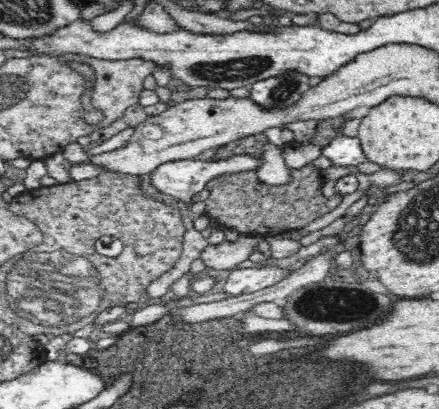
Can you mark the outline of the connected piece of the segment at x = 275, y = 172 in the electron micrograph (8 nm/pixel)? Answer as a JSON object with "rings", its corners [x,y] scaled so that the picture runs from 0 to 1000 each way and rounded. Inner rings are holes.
{"rings":[[[604,347],[599,362],[601,399],[583,416],[585,435],[597,447],[615,455],[645,455],[665,443],[661,411],[649,403],[640,379],[645,359],[622,355],[620,347]]]}

